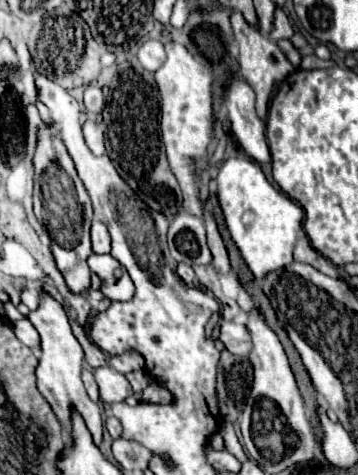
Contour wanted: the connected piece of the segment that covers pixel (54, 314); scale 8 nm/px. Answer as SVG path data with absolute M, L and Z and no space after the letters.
M40 290L38 308L28 314L28 320L32 322L32 326L40 334L40 362L36 368L38 390L48 400L54 414L58 416L60 424L64 424L68 432L70 432L70 404L76 406L76 410L84 416L88 430L92 432L94 442L100 446L100 442L102 442L102 412L100 412L100 406L96 402L92 402L84 390L84 384L80 378L84 352L82 352L82 346L78 344L76 336L72 334L72 328L70 328L70 322L68 322L64 308L46 290Z

